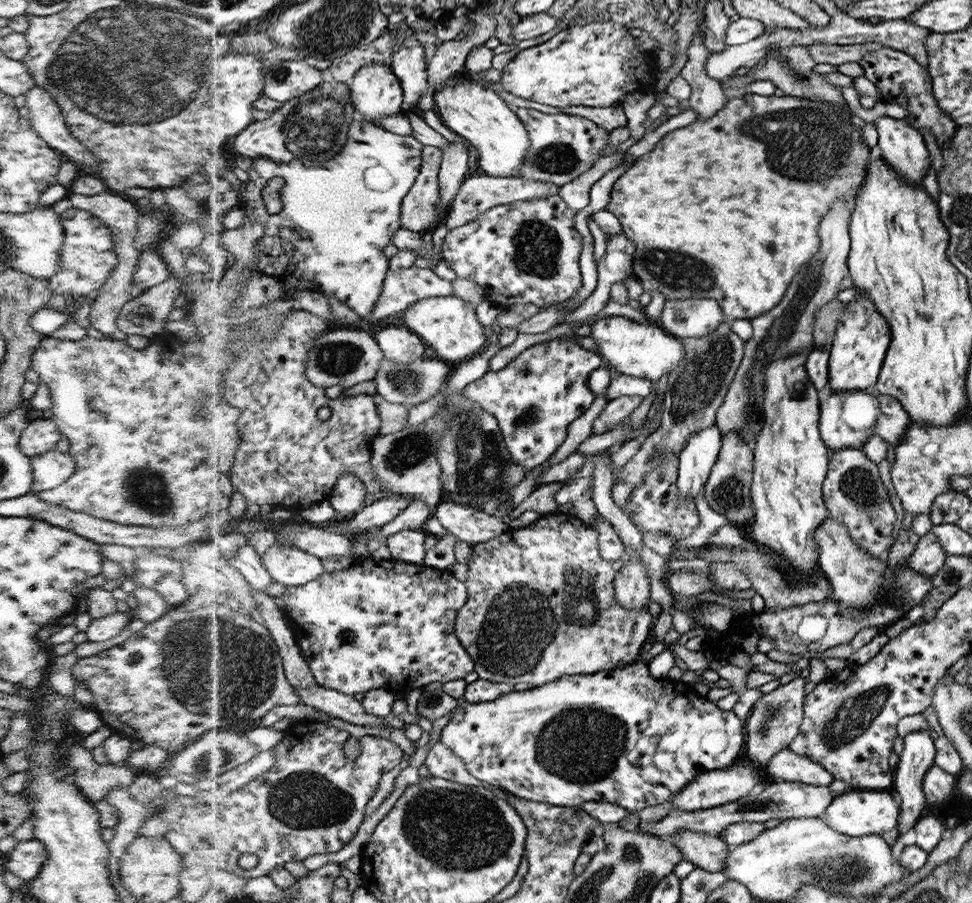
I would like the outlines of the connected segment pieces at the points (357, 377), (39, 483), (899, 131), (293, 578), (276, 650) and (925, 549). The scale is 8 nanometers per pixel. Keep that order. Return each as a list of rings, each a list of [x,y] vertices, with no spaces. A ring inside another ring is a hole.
[[[338,327],[325,336],[318,337],[310,351],[307,374],[309,379],[320,387],[338,386],[344,388],[375,380],[387,356],[376,335],[368,334],[362,327]]]
[[[52,449],[44,454],[30,457],[33,481],[32,492],[36,495],[64,484],[74,474],[75,462],[70,453]]]
[[[887,116],[878,118],[874,123],[882,159],[887,160],[906,182],[921,184],[928,166],[931,166],[931,158],[928,158],[926,142],[918,129],[904,119]]]
[[[276,543],[264,554],[263,562],[275,581],[286,587],[304,586],[326,573],[322,559],[294,545]]]
[[[216,587],[185,609],[182,605],[169,608],[158,620],[133,632],[122,644],[76,661],[72,676],[75,681],[85,682],[93,694],[93,712],[100,714],[104,725],[133,741],[155,744],[173,753],[197,741],[204,733],[240,729],[242,722],[264,718],[276,706],[304,703],[287,676],[281,646],[265,624],[252,620],[251,614],[242,616],[240,610],[232,622],[222,620],[220,615],[204,614],[212,601],[223,598],[222,589]]]
[[[929,531],[919,538],[914,553],[908,559],[908,568],[914,570],[916,574],[932,577],[942,569],[942,566],[945,566],[947,557],[941,540]]]

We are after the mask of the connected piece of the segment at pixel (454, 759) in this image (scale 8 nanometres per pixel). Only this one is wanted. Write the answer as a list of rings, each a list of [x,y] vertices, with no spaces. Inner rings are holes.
[[[443,740],[431,748],[425,764],[434,777],[464,783],[466,786],[482,786],[482,782],[466,770],[464,761]]]

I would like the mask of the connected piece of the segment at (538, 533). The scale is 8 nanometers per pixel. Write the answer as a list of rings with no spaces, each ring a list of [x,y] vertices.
[[[544,514],[537,521],[524,529],[511,527],[510,530],[496,540],[487,540],[478,544],[472,544],[470,559],[468,559],[468,573],[465,585],[467,586],[467,601],[458,611],[457,634],[458,641],[466,649],[470,658],[474,661],[474,670],[482,680],[506,684],[532,684],[534,687],[546,685],[560,680],[562,677],[572,675],[585,675],[600,673],[601,671],[624,668],[641,657],[643,645],[651,640],[652,623],[649,609],[627,609],[620,606],[616,597],[614,580],[616,574],[630,562],[627,556],[620,558],[618,562],[610,562],[601,555],[599,547],[600,536],[594,527],[584,524],[576,515]]]

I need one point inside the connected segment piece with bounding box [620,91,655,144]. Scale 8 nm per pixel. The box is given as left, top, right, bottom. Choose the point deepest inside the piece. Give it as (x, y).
(635, 106)

